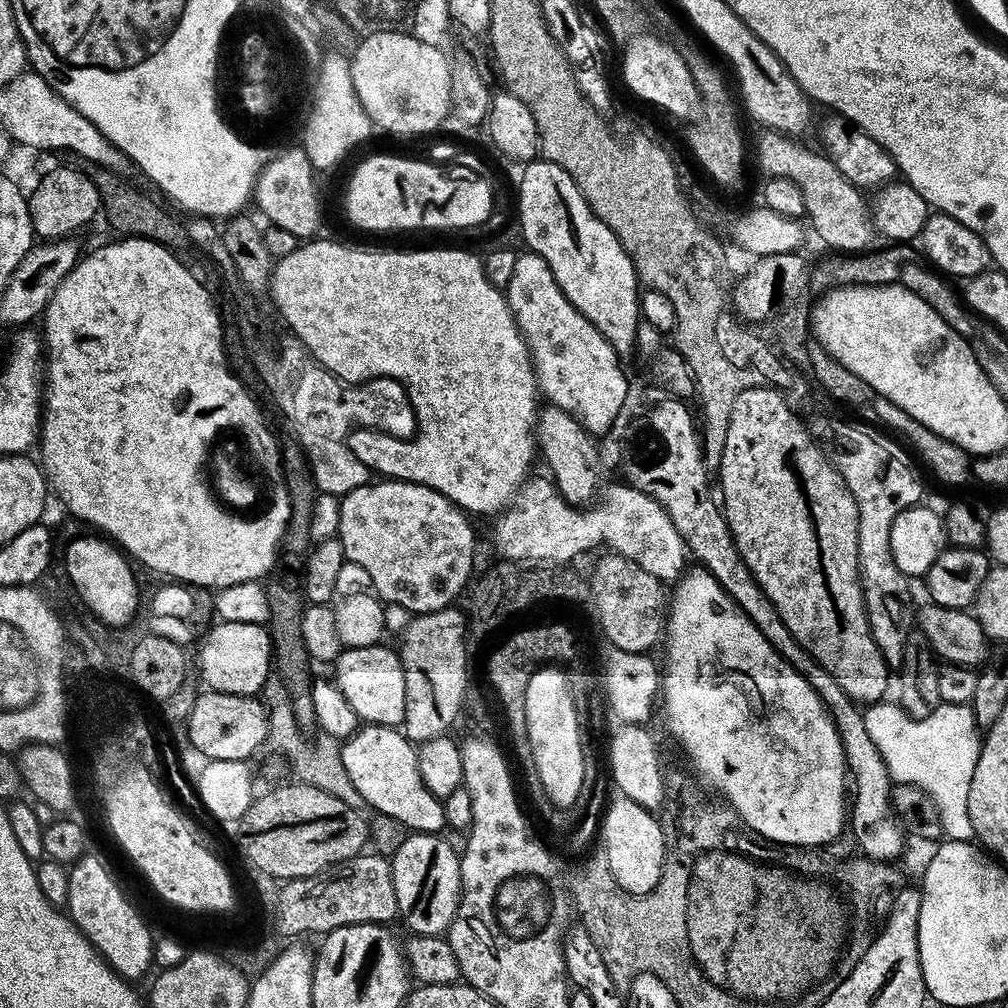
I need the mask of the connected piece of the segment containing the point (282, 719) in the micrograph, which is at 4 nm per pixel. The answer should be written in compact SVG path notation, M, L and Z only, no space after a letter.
M271 672L260 691L260 698L265 709L268 710L268 732L265 740L265 751L282 756L287 764L290 776L289 781L296 785L310 785L316 789L326 790L327 793L339 798L346 806L350 806L355 812L365 813L369 807L368 803L354 787L354 782L342 763L341 741L334 738L332 734L317 731L312 742L302 742L303 733L299 730L293 718L293 704L286 690L281 676Z

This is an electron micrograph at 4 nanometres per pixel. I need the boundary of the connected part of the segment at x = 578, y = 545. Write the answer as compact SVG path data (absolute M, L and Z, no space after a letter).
M535 476L525 480L516 493L516 499L495 517L492 532L504 555L501 557L512 562L564 566L575 556L592 552L605 544L605 549L632 559L661 582L676 582L684 575L690 561L688 547L684 545L682 534L674 530L670 514L666 514L663 506L650 494L621 482L610 485L608 489L605 487L595 502L577 506L566 502L551 479Z

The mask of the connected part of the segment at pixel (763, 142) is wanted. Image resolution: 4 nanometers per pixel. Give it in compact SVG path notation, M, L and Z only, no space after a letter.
M768 130L763 134L765 136L756 144L756 160L764 176L789 179L799 186L805 200L806 220L832 247L829 249L840 254L859 254L871 249L874 228L869 217L868 220L864 217L865 193L855 188L823 151L811 152L806 145L800 144L804 142L782 132Z

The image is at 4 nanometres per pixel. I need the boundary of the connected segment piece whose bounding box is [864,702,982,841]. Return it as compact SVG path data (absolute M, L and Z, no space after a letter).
M942 702L934 714L915 720L899 703L888 703L871 705L864 712L864 721L870 739L874 746L878 746L878 754L882 754L886 762L890 778L897 784L918 786L934 798L947 839L971 841L974 826L970 826L968 795L970 778L974 778L974 766L978 766L982 743L976 715L969 705Z

